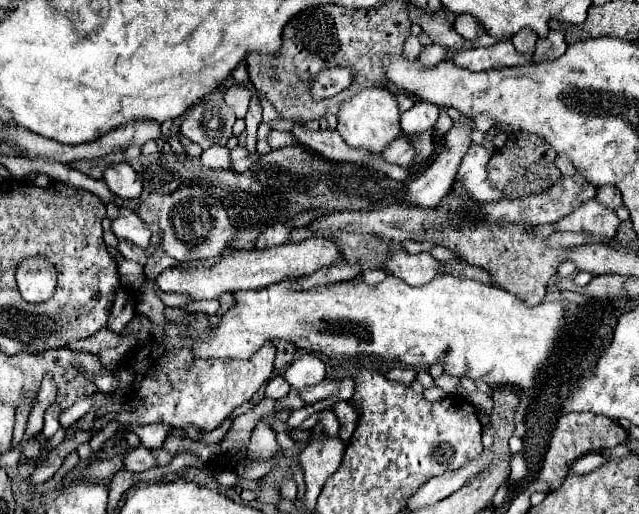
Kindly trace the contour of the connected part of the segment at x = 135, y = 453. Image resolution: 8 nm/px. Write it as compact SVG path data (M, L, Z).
M139 446L139 448L129 448L129 450L123 454L123 464L125 464L125 468L127 468L129 472L145 472L145 470L157 466L153 454L151 454L147 448L143 448L143 446Z

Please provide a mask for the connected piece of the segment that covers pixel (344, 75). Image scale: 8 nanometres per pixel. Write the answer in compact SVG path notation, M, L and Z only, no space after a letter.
M331 68L323 70L319 76L311 80L311 94L315 98L331 98L337 92L345 90L351 84L353 70L351 68Z

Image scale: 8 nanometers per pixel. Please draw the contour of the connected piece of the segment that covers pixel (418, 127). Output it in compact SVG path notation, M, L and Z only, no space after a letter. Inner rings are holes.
M415 102L415 106L403 112L403 132L417 134L431 130L439 118L439 108L427 102Z

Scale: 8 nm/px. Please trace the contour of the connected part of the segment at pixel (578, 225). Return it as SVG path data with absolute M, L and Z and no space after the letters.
M589 200L553 226L557 232L585 232L591 236L599 236L607 244L617 234L619 218L613 210L605 208L597 200Z

